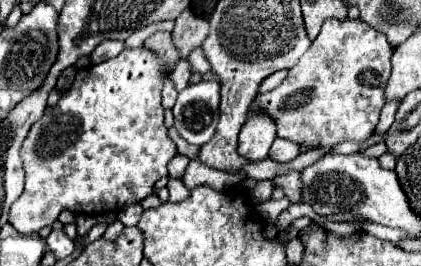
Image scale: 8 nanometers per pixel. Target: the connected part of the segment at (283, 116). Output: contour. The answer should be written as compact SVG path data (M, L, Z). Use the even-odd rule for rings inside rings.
M325 20L319 36L301 56L299 64L289 70L287 78L275 90L259 94L253 100L247 118L257 112L267 114L269 118L273 116L279 138L291 140L295 144L305 144L309 148L339 144L345 140L365 140L375 132L379 112L385 104L385 84L391 74L391 48L393 46L389 46L387 38L363 20Z

